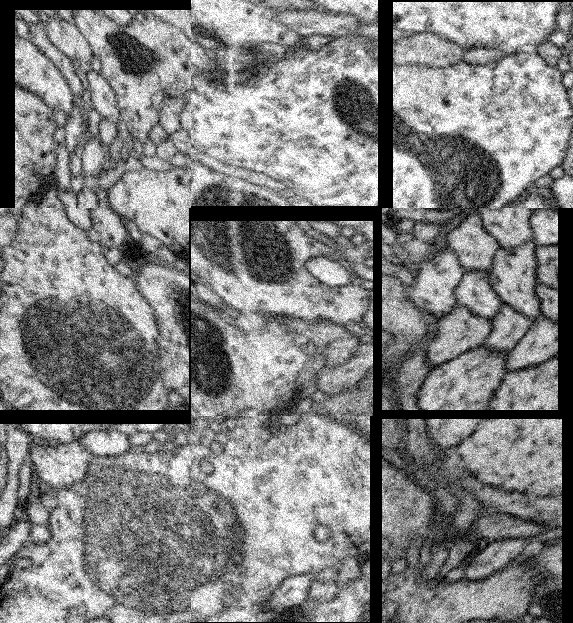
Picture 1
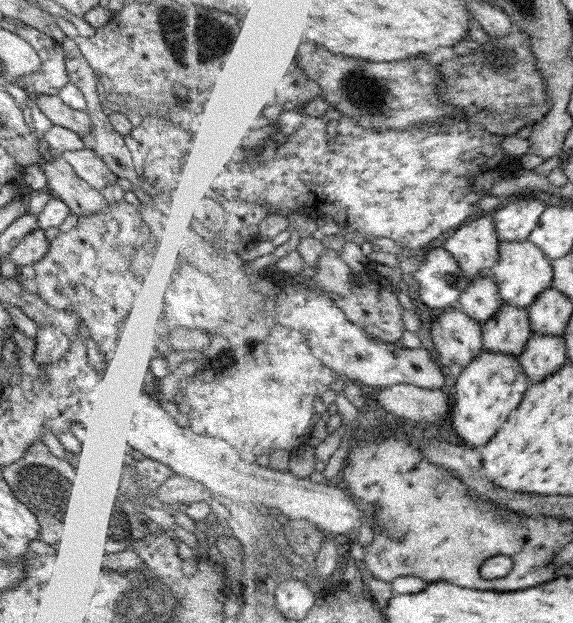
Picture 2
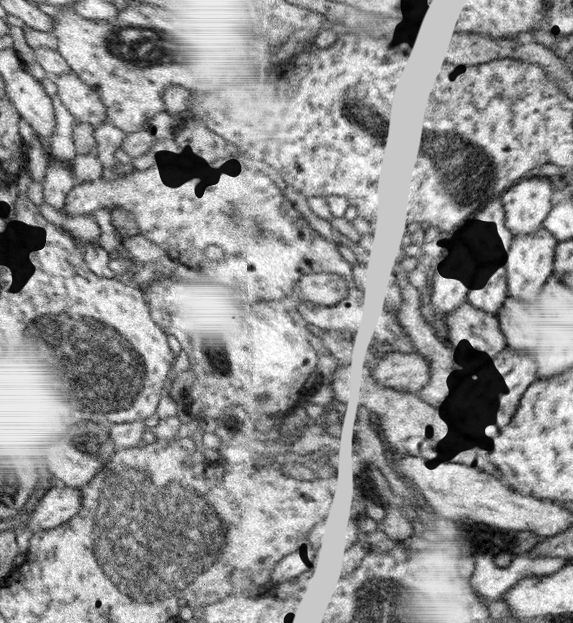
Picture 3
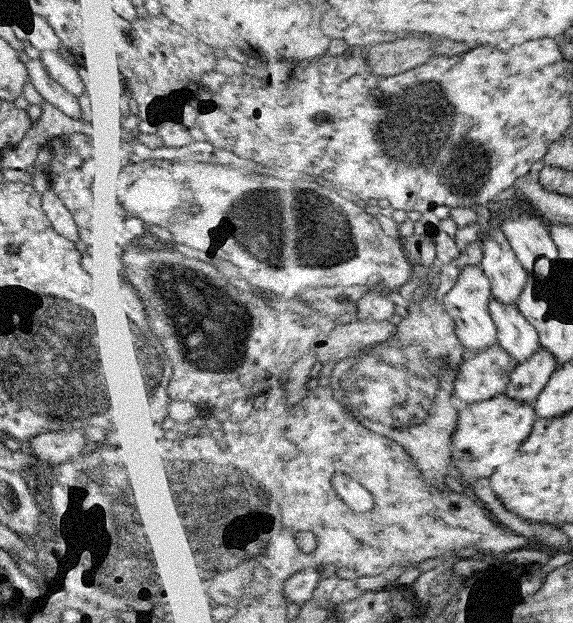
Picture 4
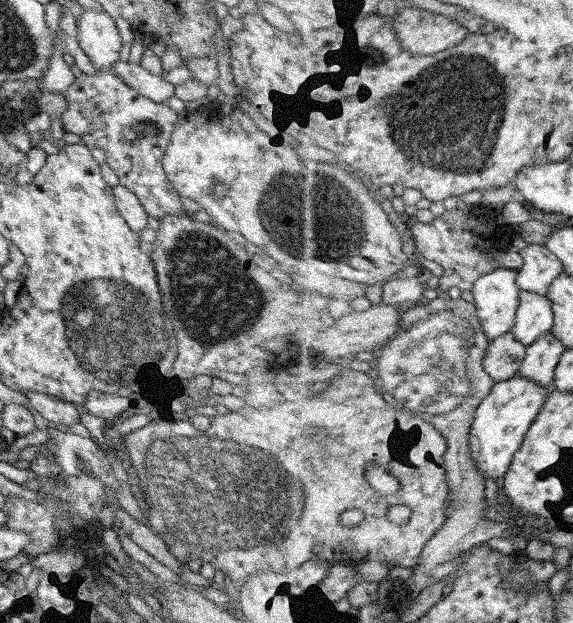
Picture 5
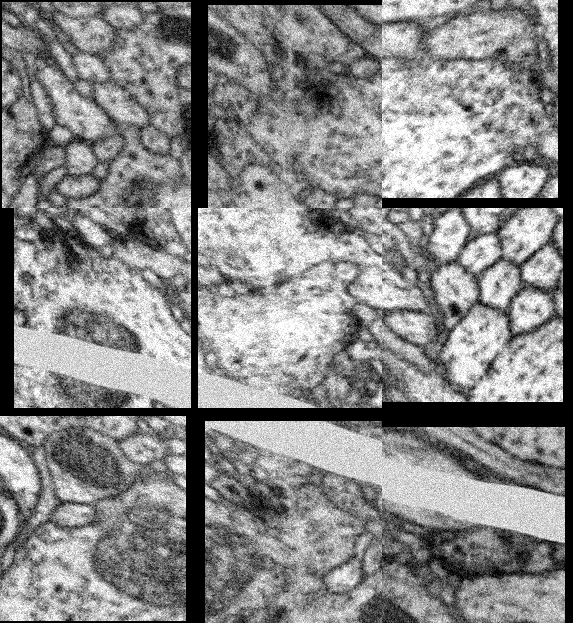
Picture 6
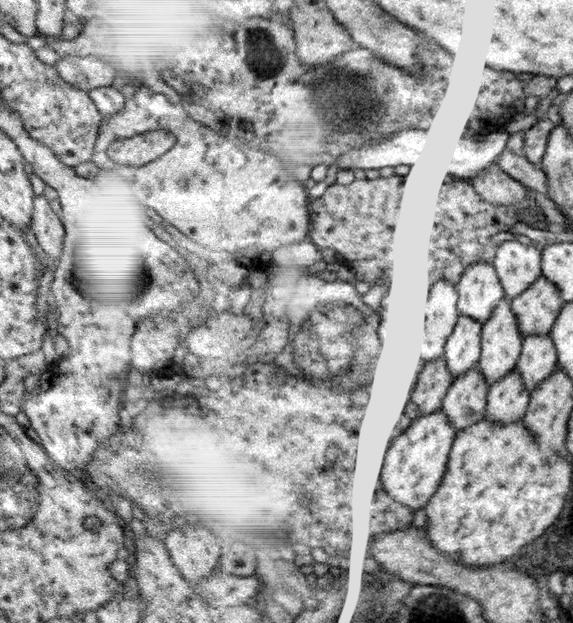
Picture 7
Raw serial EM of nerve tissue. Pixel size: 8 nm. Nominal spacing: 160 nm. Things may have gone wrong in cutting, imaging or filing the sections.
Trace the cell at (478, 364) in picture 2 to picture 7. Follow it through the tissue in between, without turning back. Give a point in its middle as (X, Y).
(417, 464)

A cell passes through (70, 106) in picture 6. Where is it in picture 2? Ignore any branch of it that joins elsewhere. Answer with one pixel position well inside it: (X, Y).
(83, 199)

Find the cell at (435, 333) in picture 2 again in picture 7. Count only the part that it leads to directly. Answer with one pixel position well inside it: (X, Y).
(437, 379)

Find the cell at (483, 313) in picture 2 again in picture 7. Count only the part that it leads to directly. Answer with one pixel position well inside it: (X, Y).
(464, 352)

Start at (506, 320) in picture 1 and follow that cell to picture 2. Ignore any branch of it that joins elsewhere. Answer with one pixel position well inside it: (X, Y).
(507, 336)

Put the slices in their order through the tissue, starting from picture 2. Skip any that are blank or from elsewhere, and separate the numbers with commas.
2, 6, 3, 1, 4, 5, 7

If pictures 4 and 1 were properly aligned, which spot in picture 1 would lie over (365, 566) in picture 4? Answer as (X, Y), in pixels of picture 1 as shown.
(346, 577)

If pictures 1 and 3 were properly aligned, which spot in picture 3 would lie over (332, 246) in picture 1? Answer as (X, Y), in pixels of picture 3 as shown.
(328, 228)

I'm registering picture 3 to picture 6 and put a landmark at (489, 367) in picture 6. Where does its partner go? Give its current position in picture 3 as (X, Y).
(517, 405)

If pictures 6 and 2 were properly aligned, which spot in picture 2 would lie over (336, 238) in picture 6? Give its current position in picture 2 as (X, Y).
(295, 286)

